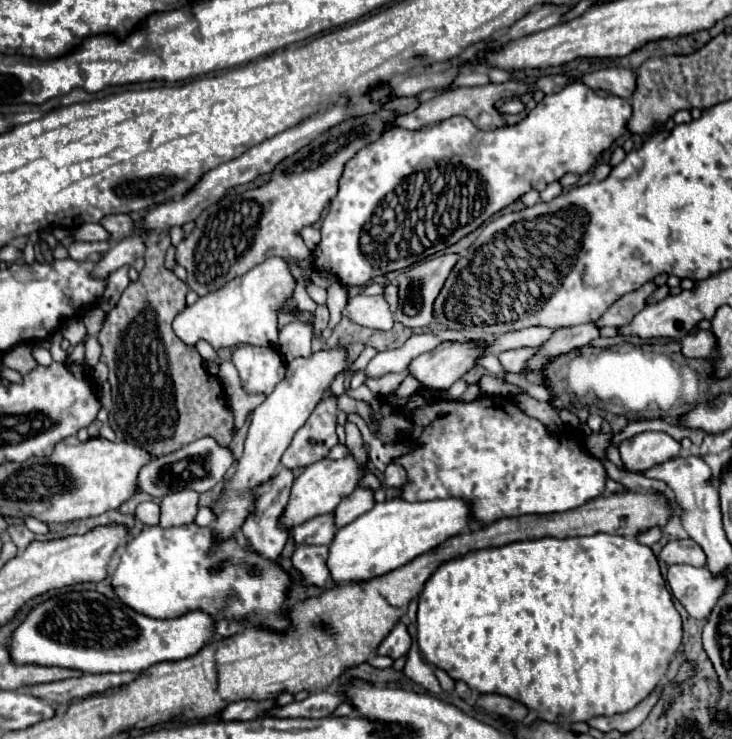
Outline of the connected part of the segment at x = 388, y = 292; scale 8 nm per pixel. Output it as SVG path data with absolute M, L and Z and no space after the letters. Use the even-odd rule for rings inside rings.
M388 283L386 287L384 287L384 299L388 301L388 305L390 305L390 309L392 311L396 311L396 307L398 307L398 287L394 285L394 283Z

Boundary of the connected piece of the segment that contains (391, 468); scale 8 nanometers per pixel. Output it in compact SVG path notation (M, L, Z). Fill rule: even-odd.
M392 461L392 463L386 467L386 471L384 471L384 483L386 483L388 487L400 487L400 485L404 485L406 481L408 481L408 475L406 475L404 467L402 467L400 463Z

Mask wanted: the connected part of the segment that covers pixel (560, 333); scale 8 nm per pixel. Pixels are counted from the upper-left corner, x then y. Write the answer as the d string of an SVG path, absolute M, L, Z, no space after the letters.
M586 323L586 325L576 325L576 327L562 327L558 329L544 345L540 345L534 355L526 361L526 371L540 371L544 369L552 359L566 355L570 351L578 351L582 347L586 347L592 339L596 339L598 327L594 327L594 323Z

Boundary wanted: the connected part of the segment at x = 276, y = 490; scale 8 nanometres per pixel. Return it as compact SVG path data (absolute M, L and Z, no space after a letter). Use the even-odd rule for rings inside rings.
M280 469L278 475L272 479L272 485L266 487L266 489L254 499L254 509L248 513L246 521L242 523L242 535L244 535L244 539L246 539L248 549L260 553L262 557L278 559L280 553L282 553L282 549L284 549L284 545L286 545L286 541L290 539L290 531L280 527L280 517L282 517L282 513L286 511L286 505L288 505L288 499L290 499L292 481L294 481L292 471Z

